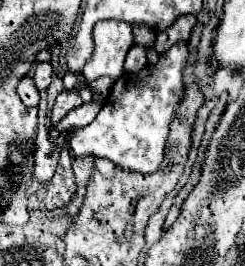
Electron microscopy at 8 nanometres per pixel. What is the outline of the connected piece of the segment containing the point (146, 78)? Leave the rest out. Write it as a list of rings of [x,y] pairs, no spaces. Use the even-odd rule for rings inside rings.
[[[176,43],[162,53],[158,63],[150,69],[146,67],[146,71],[138,75],[124,73],[116,79],[98,117],[86,127],[70,127],[68,143],[74,155],[106,157],[118,167],[138,173],[154,173],[162,163],[170,131],[168,125],[176,115],[178,101],[182,99],[182,67],[186,57],[186,43]]]

